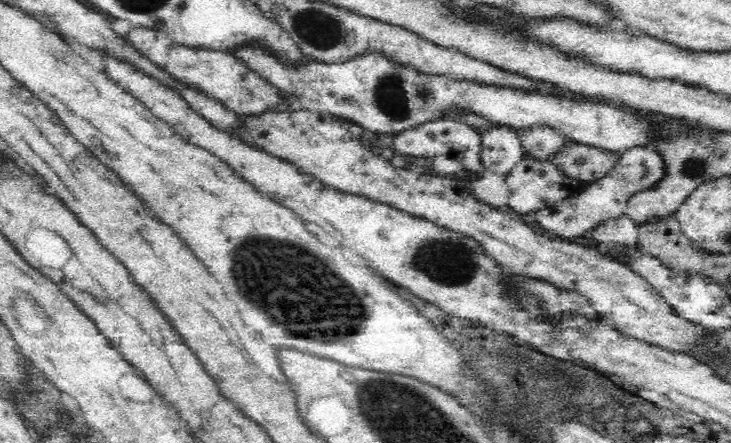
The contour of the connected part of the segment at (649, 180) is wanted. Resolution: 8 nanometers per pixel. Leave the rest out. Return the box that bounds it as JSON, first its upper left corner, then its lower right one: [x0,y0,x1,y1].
[534,146,668,242]

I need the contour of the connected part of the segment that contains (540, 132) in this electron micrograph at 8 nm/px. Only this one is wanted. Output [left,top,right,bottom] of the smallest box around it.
[518,126,568,160]

